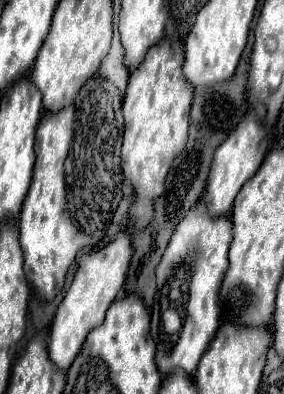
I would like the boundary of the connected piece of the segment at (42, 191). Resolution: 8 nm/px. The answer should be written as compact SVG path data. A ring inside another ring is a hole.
M74 105L64 107L60 113L46 113L36 129L36 165L30 191L24 199L20 213L20 245L24 251L24 271L44 301L54 299L62 287L68 267L74 263L82 247L92 247L100 243L100 235L86 235L74 227L72 219L66 219L66 181L64 181L64 159L72 145L72 127L76 119Z

